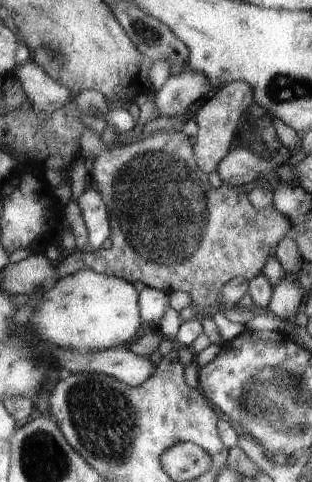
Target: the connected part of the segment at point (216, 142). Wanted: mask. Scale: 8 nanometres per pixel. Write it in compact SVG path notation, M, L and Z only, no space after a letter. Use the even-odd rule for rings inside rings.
M231 81L214 90L212 94L209 94L194 107L193 121L196 123L198 130L195 135L196 141L191 148L197 168L206 175L214 171L218 162L228 153L230 144L236 137L238 117L252 103L252 94L253 91L246 82Z

